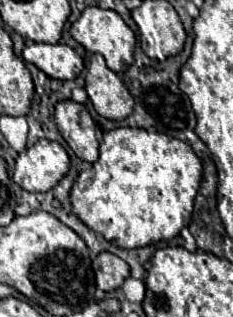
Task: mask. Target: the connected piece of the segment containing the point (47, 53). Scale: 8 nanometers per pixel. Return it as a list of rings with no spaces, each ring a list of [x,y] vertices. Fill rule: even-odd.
[[[25,40],[23,58],[55,80],[75,80],[83,70],[81,56],[67,44],[39,44]]]

